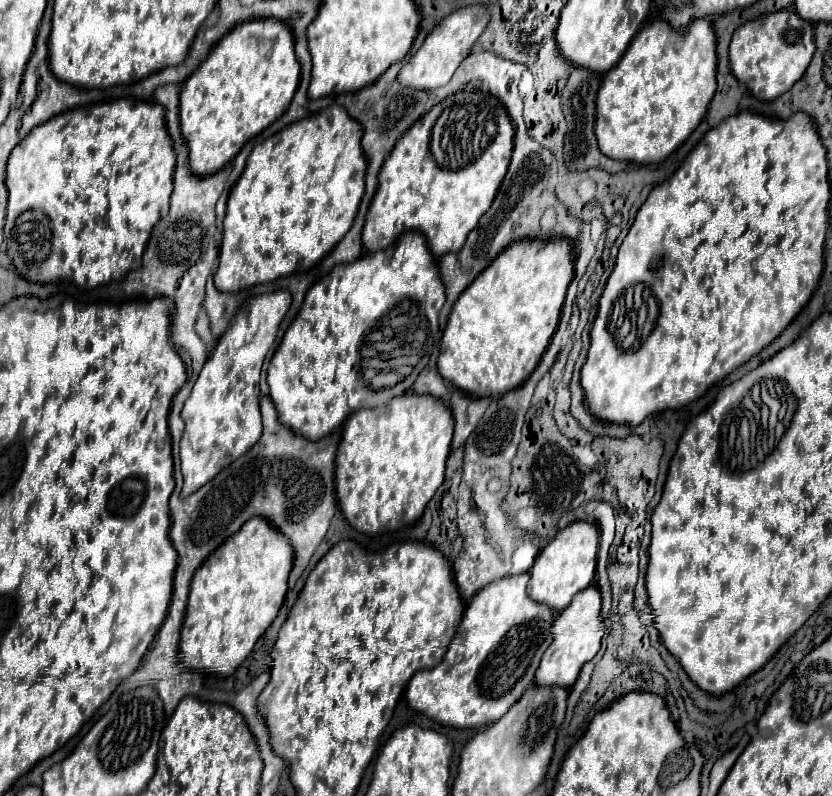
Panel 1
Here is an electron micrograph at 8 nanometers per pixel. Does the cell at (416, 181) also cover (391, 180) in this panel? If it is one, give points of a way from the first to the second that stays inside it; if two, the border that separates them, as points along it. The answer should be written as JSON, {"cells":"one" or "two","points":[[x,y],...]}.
{"cells":"one","points":[[405,173]]}

